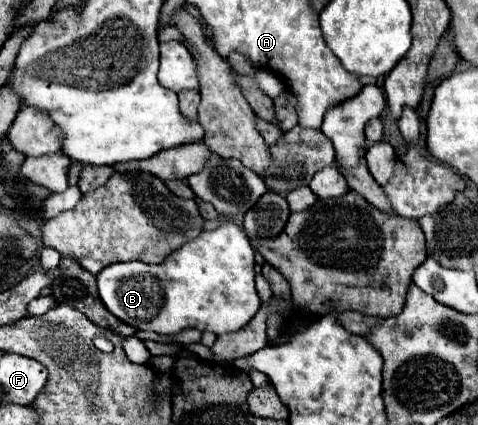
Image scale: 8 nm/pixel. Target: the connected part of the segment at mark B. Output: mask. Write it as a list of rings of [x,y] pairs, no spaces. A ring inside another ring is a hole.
[[[227,220],[213,232],[201,232],[195,240],[183,244],[161,264],[131,260],[103,268],[103,272],[97,274],[99,296],[111,314],[137,330],[151,330],[163,336],[179,334],[185,328],[195,328],[201,332],[213,328],[209,332],[217,336],[236,332],[245,327],[261,307],[255,284],[254,251],[253,246],[247,242],[247,236],[243,236],[243,230]]]

